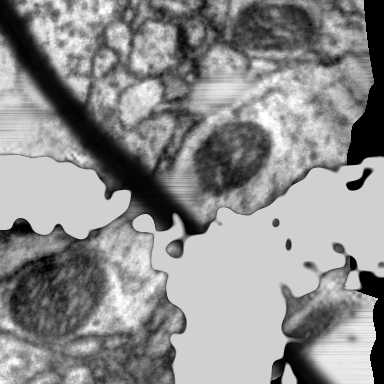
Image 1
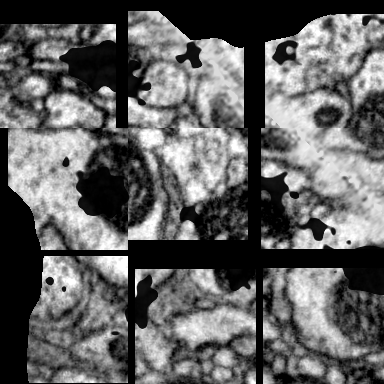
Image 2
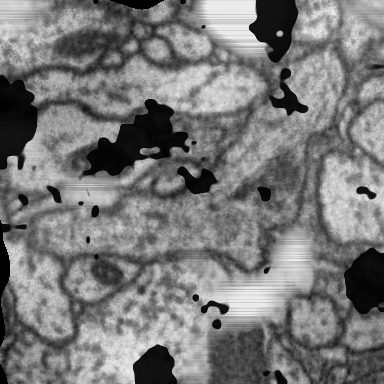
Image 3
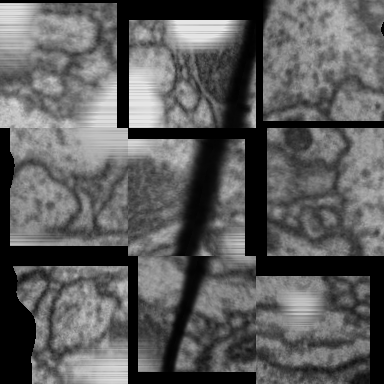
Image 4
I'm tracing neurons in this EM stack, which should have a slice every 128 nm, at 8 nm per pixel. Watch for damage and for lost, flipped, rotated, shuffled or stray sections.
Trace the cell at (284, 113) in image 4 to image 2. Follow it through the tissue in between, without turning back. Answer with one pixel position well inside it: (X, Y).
(318, 120)

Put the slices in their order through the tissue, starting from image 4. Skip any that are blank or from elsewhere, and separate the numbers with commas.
4, 3, 1, 2

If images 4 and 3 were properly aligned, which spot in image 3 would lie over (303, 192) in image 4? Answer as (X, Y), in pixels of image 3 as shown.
(75, 214)

